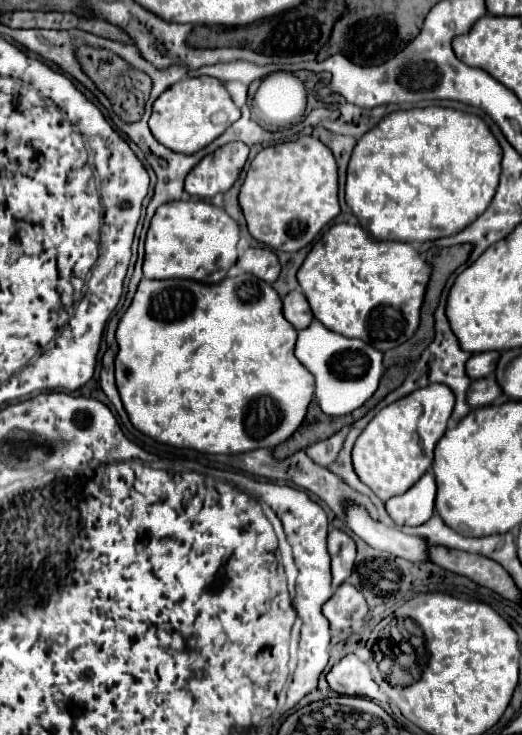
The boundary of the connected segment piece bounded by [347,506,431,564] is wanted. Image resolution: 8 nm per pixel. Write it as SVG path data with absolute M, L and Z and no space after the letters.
M351 506L347 510L347 526L371 548L389 552L397 558L417 564L429 562L429 556L425 556L425 548L429 548L431 544L427 540L407 536L399 528L389 528L381 522L373 522L369 514L359 506Z

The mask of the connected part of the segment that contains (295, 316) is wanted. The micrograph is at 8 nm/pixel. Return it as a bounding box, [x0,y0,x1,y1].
[283,290,313,330]

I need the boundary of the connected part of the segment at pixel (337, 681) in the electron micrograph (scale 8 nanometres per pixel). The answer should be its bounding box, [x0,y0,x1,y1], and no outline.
[327,654,377,700]

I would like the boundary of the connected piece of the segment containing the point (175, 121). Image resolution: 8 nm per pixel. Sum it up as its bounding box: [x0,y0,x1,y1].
[149,76,239,154]

